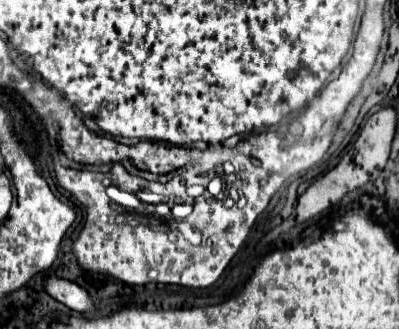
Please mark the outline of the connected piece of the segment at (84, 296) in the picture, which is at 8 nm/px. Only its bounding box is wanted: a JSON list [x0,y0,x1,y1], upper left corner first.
[43,276,93,312]

